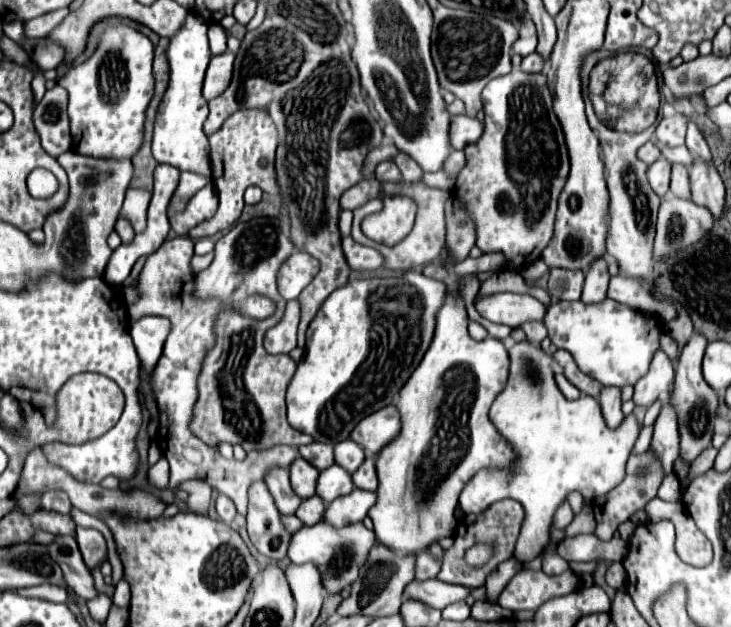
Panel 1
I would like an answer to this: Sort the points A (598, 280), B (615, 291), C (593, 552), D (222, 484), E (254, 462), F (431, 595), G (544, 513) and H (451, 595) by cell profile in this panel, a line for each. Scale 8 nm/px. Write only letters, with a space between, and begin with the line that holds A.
A
B
C
D E
F H
G

